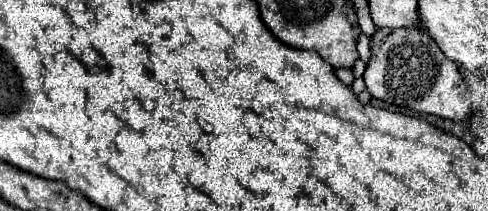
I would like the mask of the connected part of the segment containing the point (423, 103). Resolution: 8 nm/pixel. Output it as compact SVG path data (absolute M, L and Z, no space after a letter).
M377 29L371 35L369 49L371 59L363 73L363 81L373 97L453 121L469 117L469 91L459 67L443 55L427 33L419 29Z

